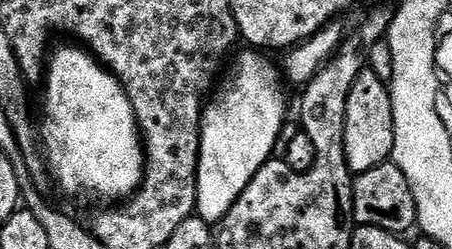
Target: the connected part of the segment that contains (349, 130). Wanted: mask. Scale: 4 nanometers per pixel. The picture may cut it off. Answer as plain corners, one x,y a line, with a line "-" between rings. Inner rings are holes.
369,67
362,70
356,83
352,83
352,91
348,95
344,151
346,165
354,175
372,171
372,167
380,167
384,162
391,160
394,151
394,112
390,86
381,81

